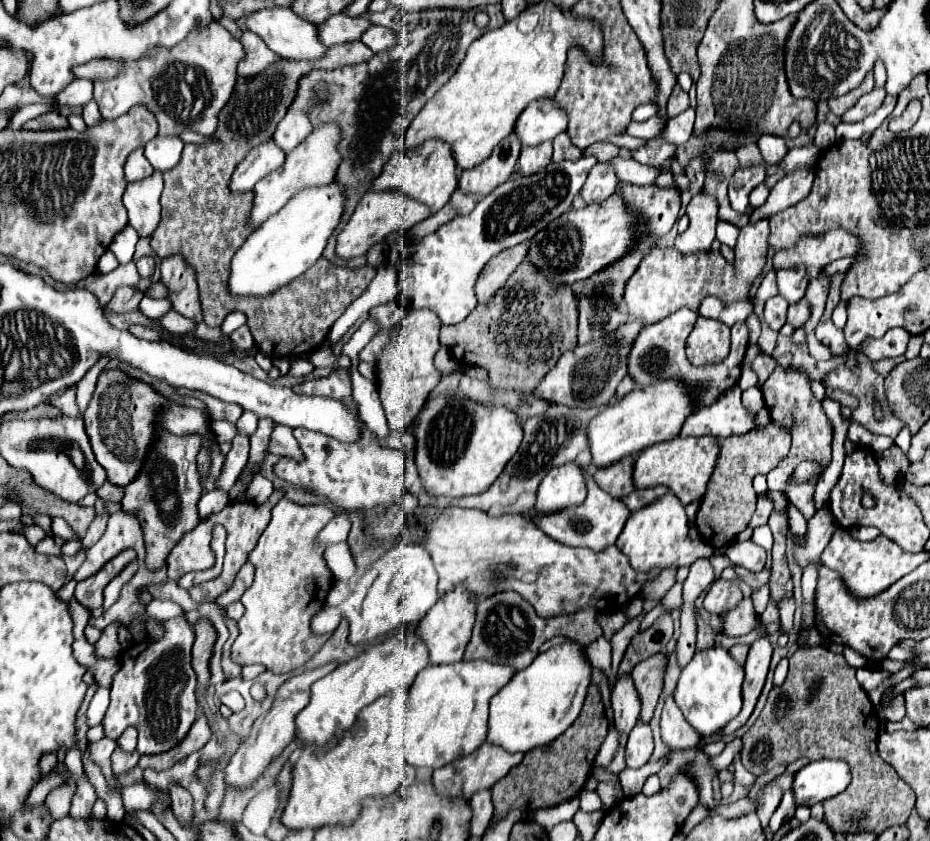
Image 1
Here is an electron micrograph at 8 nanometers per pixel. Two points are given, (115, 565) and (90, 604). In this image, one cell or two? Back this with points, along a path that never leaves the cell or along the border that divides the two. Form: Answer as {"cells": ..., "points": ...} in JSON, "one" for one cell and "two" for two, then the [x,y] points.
{"cells":"one","points":[[114,571],[98,587]]}

